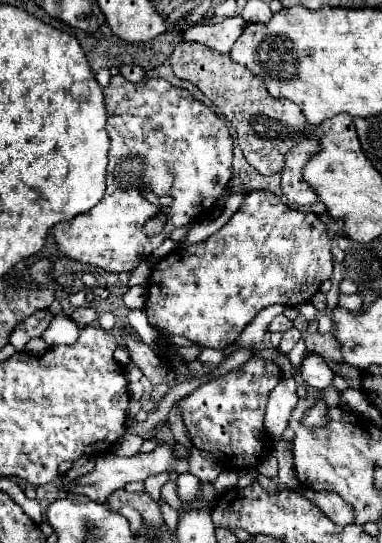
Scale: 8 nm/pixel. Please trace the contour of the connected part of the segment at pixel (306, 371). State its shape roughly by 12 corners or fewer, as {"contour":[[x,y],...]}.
{"contour":[[323,355],[303,359],[299,375],[309,387],[325,389],[334,373]]}

